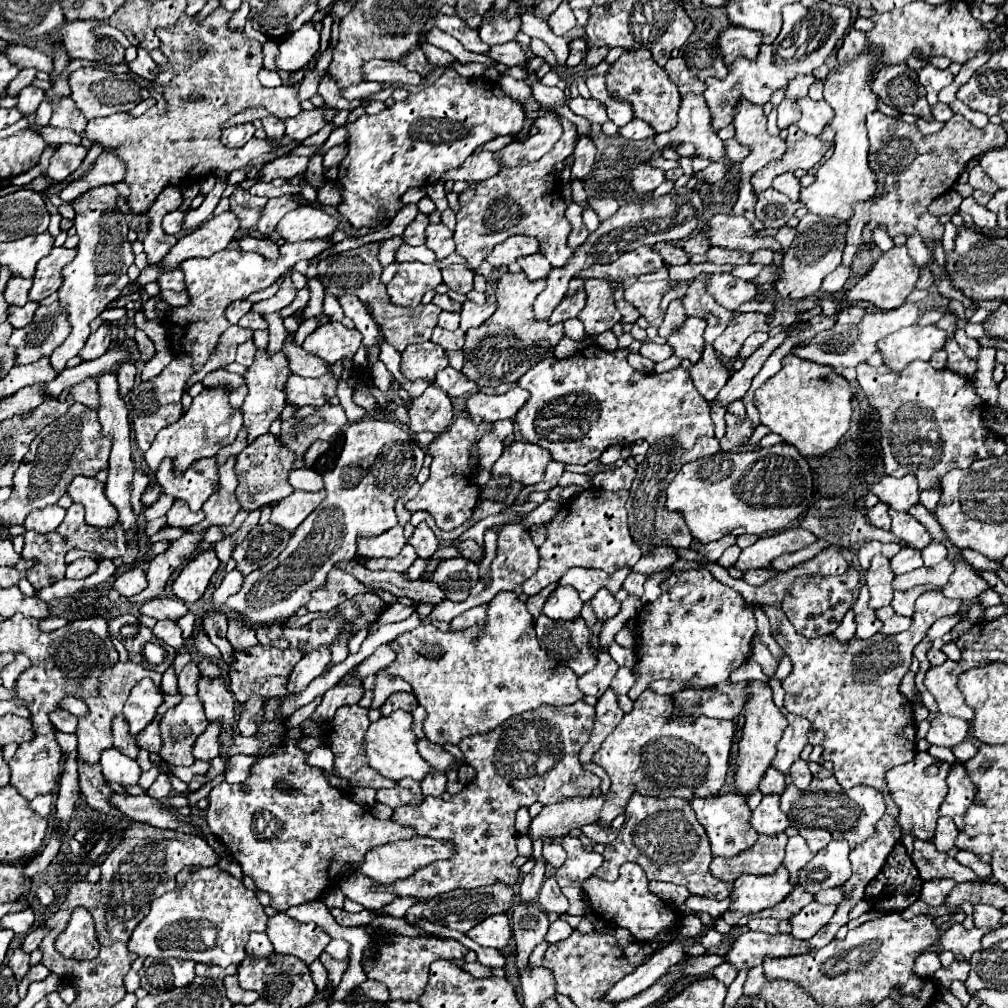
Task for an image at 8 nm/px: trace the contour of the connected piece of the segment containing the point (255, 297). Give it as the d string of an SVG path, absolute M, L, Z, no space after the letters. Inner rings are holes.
M281 276L279 278L279 280L277 280L277 282L275 284L273 284L273 286L270 286L269 288L267 288L265 290L253 293L247 299L252 304L255 304L255 303L257 303L261 300L271 298L271 296L275 295L275 293L279 289L279 286L281 285L281 282L283 282L283 276Z

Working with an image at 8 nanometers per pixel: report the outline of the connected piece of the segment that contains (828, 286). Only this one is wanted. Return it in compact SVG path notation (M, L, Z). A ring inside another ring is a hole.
M841 264L839 268L835 268L835 272L831 272L831 274L825 278L821 290L823 290L823 292L829 292L829 294L831 294L831 292L839 292L839 290L843 290L845 282L849 280L849 274L851 274L851 268Z

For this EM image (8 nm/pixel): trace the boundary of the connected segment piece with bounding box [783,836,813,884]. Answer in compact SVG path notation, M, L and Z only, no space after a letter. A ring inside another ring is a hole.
M791 836L785 848L783 866L789 870L793 884L797 884L797 872L813 858L813 852L809 850L807 842L801 836Z

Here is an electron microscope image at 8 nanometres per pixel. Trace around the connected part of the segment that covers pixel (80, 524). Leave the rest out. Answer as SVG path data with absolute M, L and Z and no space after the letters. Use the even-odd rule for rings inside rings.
M73 504L69 510L67 510L67 516L65 520L61 522L61 526L49 534L39 534L39 532L25 532L23 538L25 538L25 546L23 546L23 558L33 558L35 560L35 566L27 570L27 580L33 584L35 592L39 592L41 588L45 586L51 586L59 580L65 578L65 568L67 568L67 562L65 562L65 554L73 548L79 548L79 550L89 550L97 556L101 556L103 560L105 558L117 558L117 556L123 556L125 554L125 548L127 548L127 538L125 538L125 530L121 526L121 522L117 520L111 528L93 528L93 526L87 526L85 520L83 520L85 512L79 504Z

